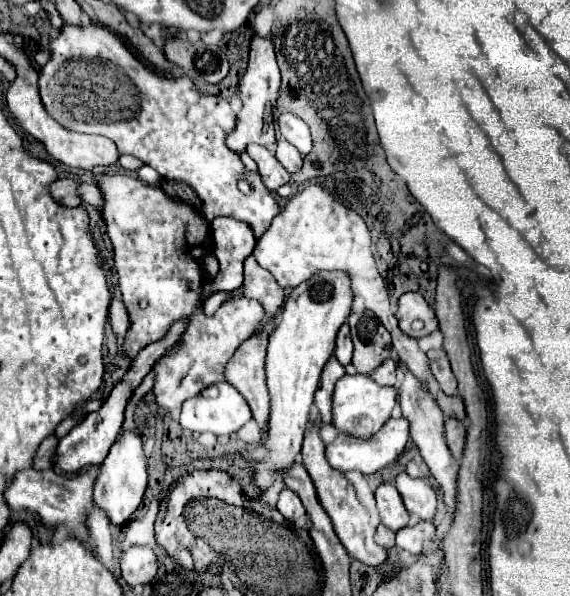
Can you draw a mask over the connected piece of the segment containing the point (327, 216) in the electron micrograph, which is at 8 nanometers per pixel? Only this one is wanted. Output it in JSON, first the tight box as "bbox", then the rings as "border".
{"bbox":[253,181,439,393],"border":[[[311,181],[303,191],[287,201],[281,213],[273,219],[271,227],[257,239],[253,249],[257,263],[267,269],[283,289],[293,289],[299,283],[307,281],[317,271],[347,271],[351,275],[353,293],[363,297],[365,307],[371,309],[387,331],[393,337],[395,357],[423,383],[423,389],[433,393],[439,389],[431,369],[427,367],[427,355],[419,349],[417,339],[405,335],[399,325],[397,317],[391,311],[391,303],[387,297],[387,287],[375,267],[375,259],[371,255],[371,235],[361,219],[361,215],[341,203],[321,181]]]}

